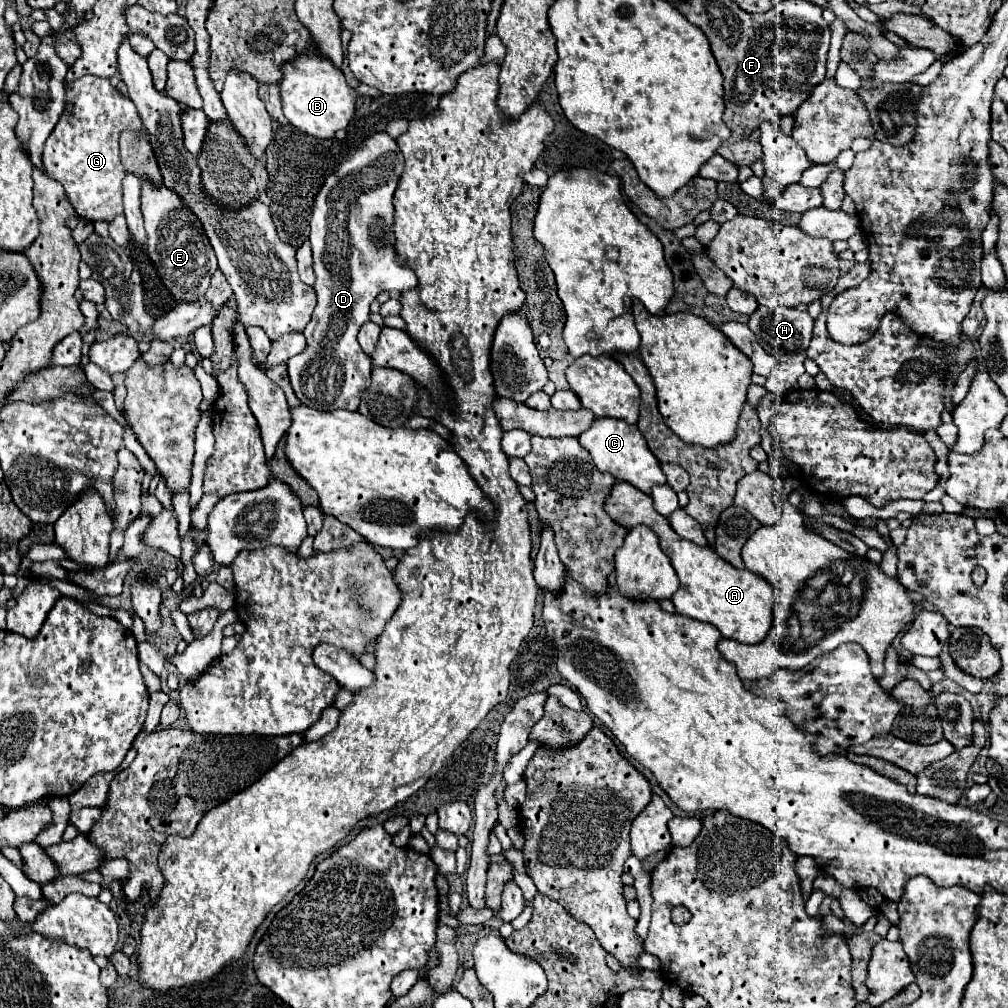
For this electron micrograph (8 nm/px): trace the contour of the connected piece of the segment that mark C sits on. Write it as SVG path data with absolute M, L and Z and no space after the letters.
M596 419L590 425L590 429L586 429L578 437L578 441L588 449L588 453L592 455L592 459L600 471L612 473L618 481L626 481L646 495L652 493L654 485L666 483L666 477L660 469L658 459L650 453L648 445L636 425L628 425L622 419Z

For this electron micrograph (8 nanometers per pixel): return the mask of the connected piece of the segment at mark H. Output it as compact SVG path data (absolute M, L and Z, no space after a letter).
M758 307L748 321L750 331L756 335L758 343L766 353L776 357L778 365L772 369L770 381L772 381L772 393L786 393L796 389L796 379L804 373L804 359L806 359L806 349L810 345L812 337L812 327L814 319L806 311L790 309L790 307L778 307L778 309L766 309Z

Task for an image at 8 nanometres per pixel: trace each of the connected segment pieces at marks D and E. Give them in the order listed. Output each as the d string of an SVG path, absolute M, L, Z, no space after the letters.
M376 133L364 141L364 147L356 149L354 155L340 163L338 171L328 177L324 187L320 189L314 211L310 219L310 245L314 257L314 273L316 273L316 297L318 303L314 307L312 319L304 329L306 335L306 349L300 355L290 357L288 375L296 397L302 405L308 405L318 411L334 411L334 409L348 409L356 411L360 393L370 387L370 373L372 363L370 357L358 345L358 329L368 321L370 303L376 299L380 291L408 291L416 285L416 275L412 269L400 267L396 263L394 253L394 239L386 243L386 233L392 227L392 195L398 185L398 177L404 167L404 157L396 149L396 141L388 133Z
M142 181L142 213L144 229L148 233L146 251L156 265L166 289L176 301L200 299L210 285L212 273L218 269L214 249L210 249L206 233L202 233L202 223L194 219L194 213L182 205L182 199L176 193L170 193L170 189L164 185L162 189L150 189L146 181Z

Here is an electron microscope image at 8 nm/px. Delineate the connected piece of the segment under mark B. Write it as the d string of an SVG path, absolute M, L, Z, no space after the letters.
M298 55L292 61L282 65L282 79L280 79L280 97L282 97L282 111L290 125L296 129L318 137L330 139L336 131L346 129L350 119L354 117L356 97L354 91L340 69L336 69L328 59L320 55Z

